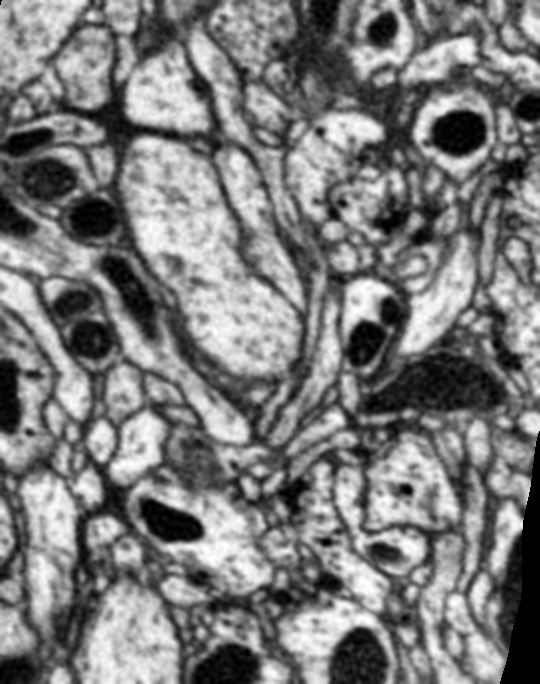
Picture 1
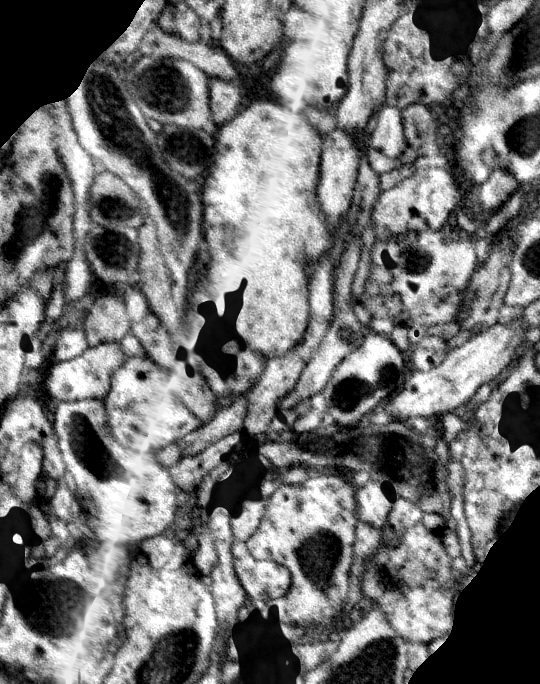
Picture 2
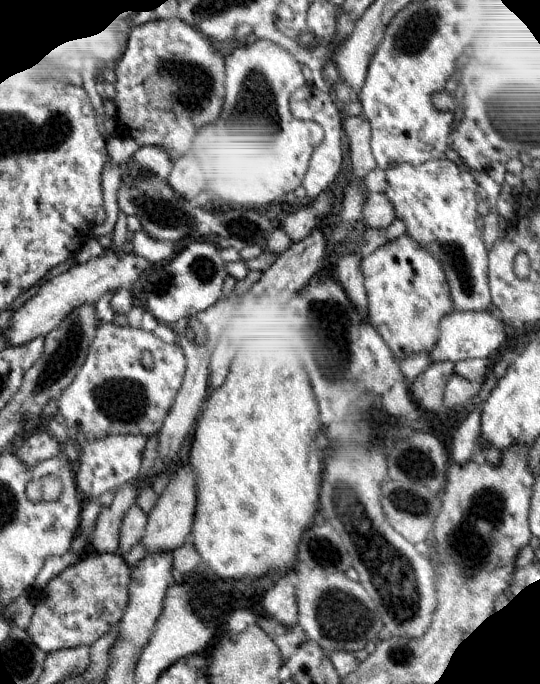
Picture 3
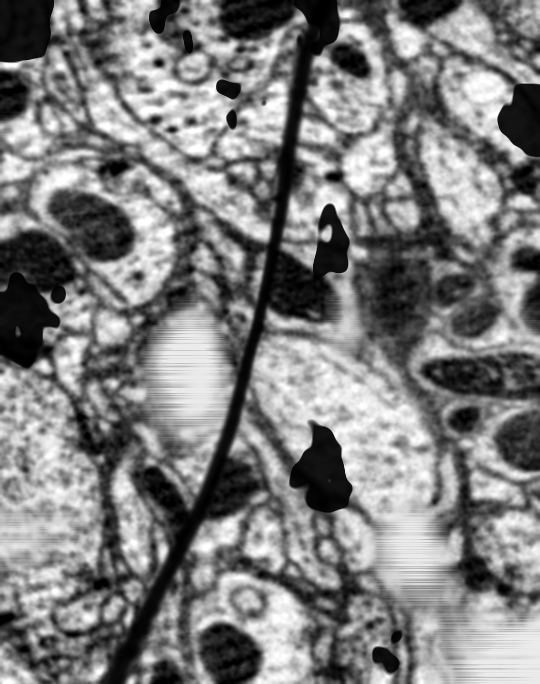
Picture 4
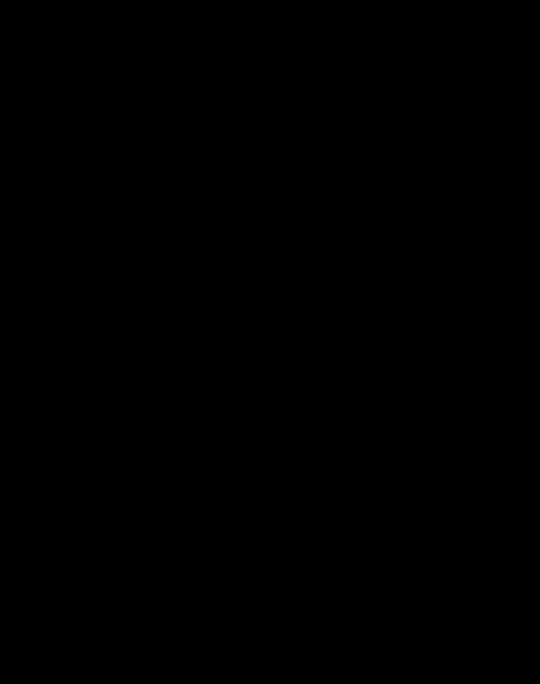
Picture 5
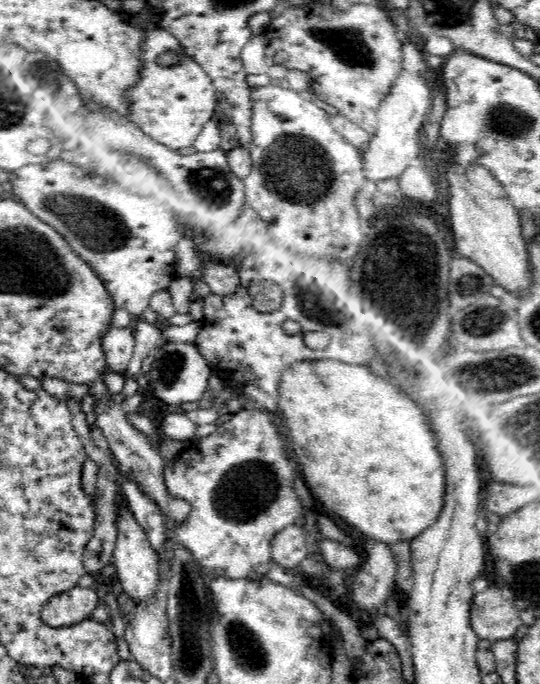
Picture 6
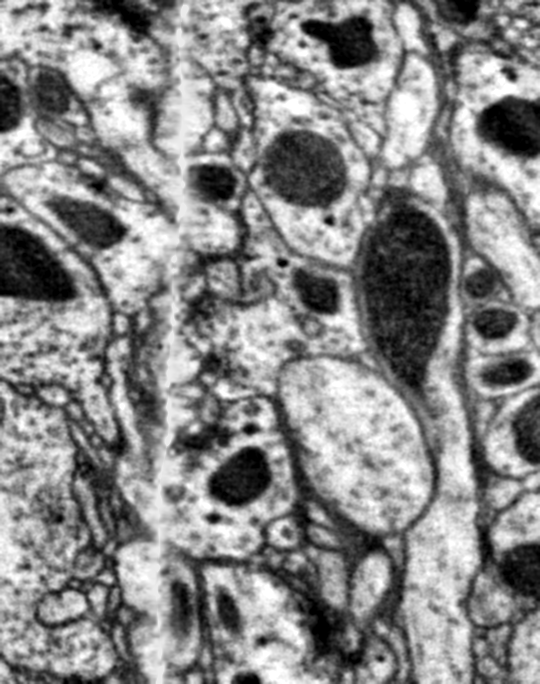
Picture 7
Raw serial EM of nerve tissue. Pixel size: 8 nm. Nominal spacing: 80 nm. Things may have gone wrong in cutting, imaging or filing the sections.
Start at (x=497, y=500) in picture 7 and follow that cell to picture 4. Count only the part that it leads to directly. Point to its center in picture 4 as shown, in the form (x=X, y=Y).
(x=482, y=487)

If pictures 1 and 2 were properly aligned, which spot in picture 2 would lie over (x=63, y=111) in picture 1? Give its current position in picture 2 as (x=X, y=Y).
(x=214, y=42)

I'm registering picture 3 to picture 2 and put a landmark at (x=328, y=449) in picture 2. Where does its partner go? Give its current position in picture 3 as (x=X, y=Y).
(x=229, y=224)

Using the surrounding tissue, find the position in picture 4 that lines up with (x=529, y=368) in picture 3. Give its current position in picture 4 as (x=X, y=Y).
(x=429, y=143)

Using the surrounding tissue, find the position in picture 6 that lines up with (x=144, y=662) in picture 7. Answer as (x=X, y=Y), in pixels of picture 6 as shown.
(x=148, y=661)

